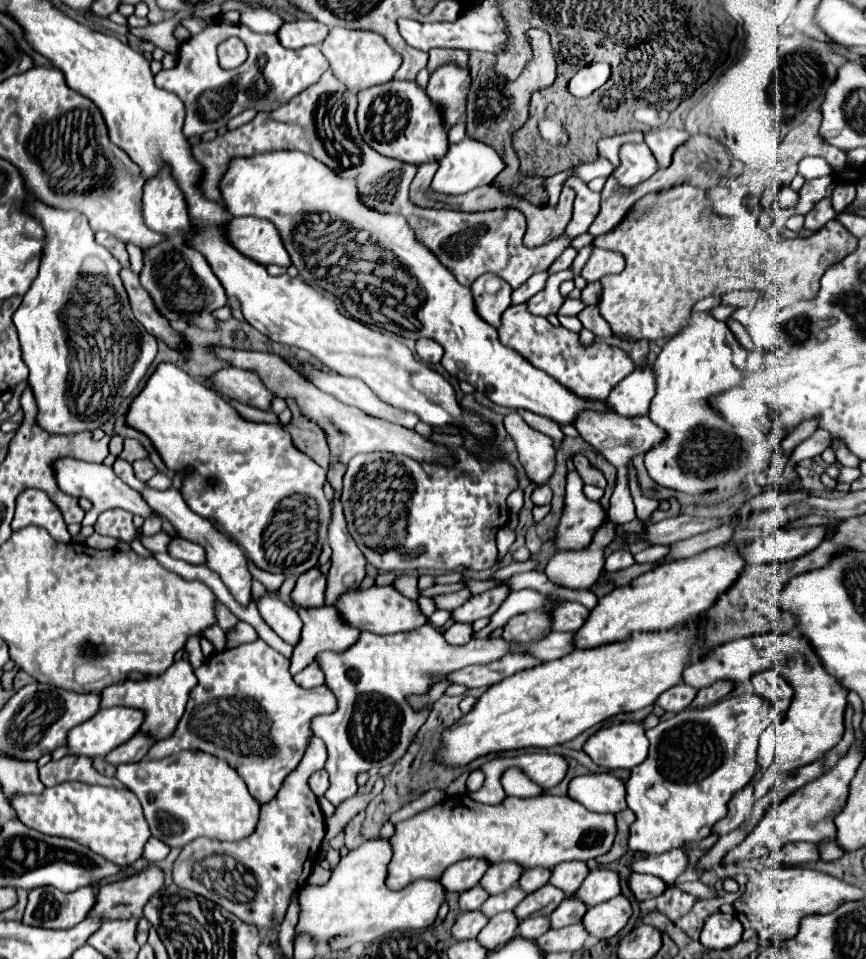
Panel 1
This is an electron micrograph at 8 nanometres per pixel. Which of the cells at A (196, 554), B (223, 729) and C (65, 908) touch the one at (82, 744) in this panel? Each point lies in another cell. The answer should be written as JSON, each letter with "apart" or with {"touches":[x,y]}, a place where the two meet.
{"A":"apart","B":"apart","C":"apart"}

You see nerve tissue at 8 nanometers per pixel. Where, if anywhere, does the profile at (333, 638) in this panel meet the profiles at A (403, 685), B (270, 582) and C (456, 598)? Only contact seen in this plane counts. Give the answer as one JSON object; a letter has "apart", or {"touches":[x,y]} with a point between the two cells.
{"A":{"touches":[339,651]},"B":"apart","C":"apart"}

